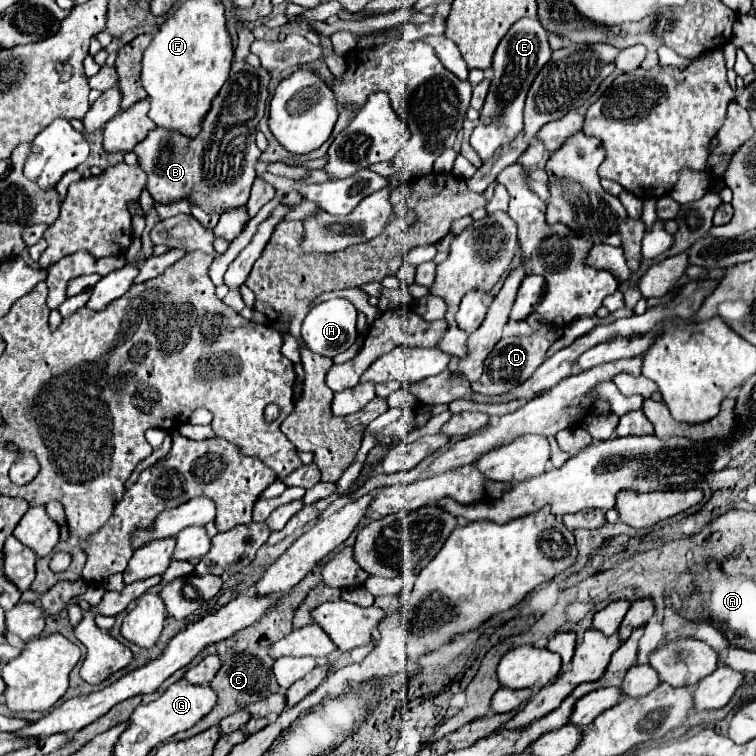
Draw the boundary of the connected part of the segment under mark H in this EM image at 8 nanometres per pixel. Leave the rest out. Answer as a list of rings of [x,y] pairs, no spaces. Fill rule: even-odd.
[[[330,299],[312,307],[302,323],[304,345],[330,359],[346,351],[356,341],[356,315],[348,299]]]

